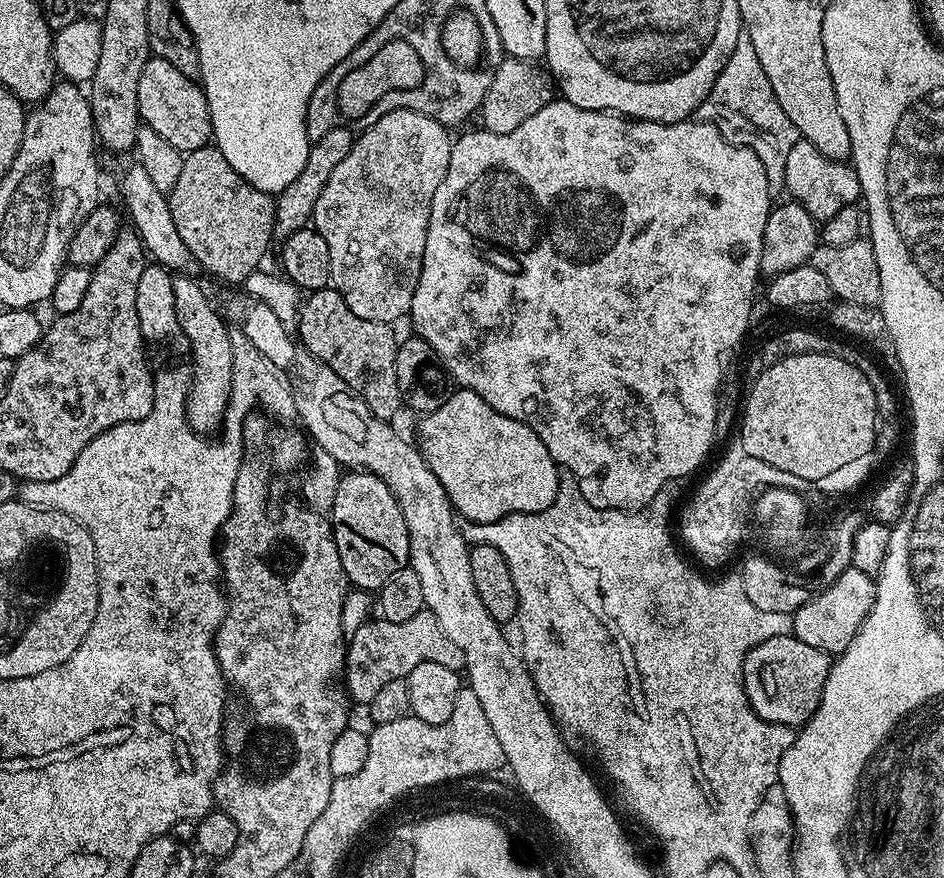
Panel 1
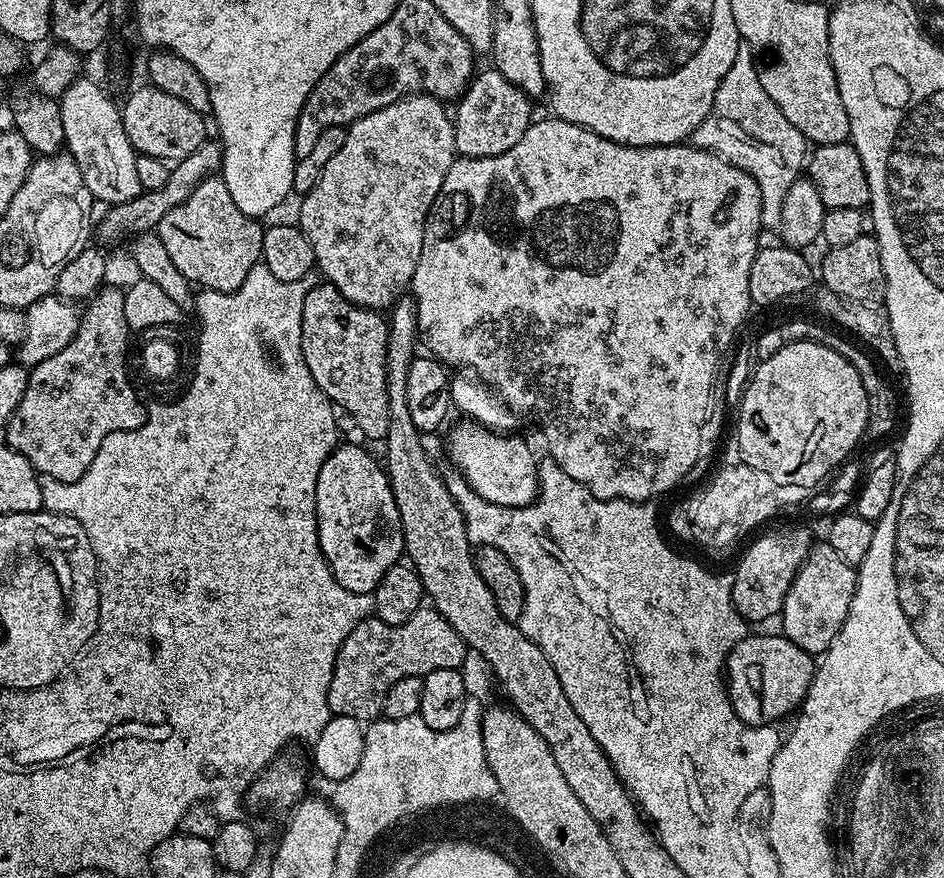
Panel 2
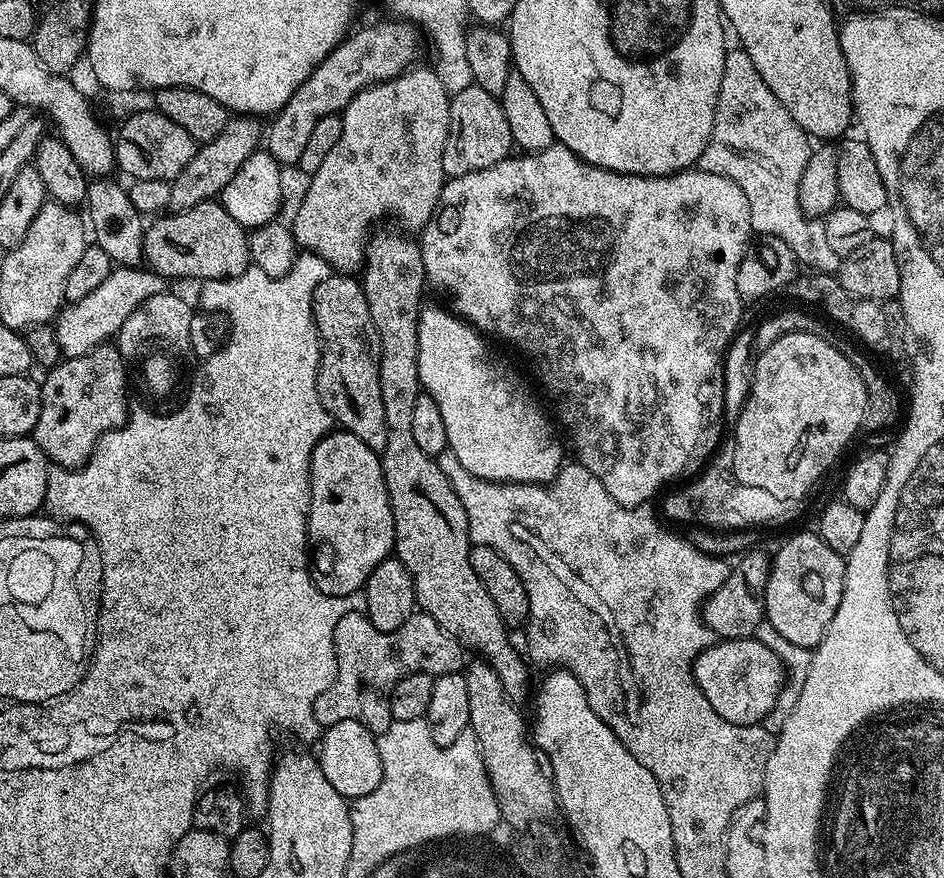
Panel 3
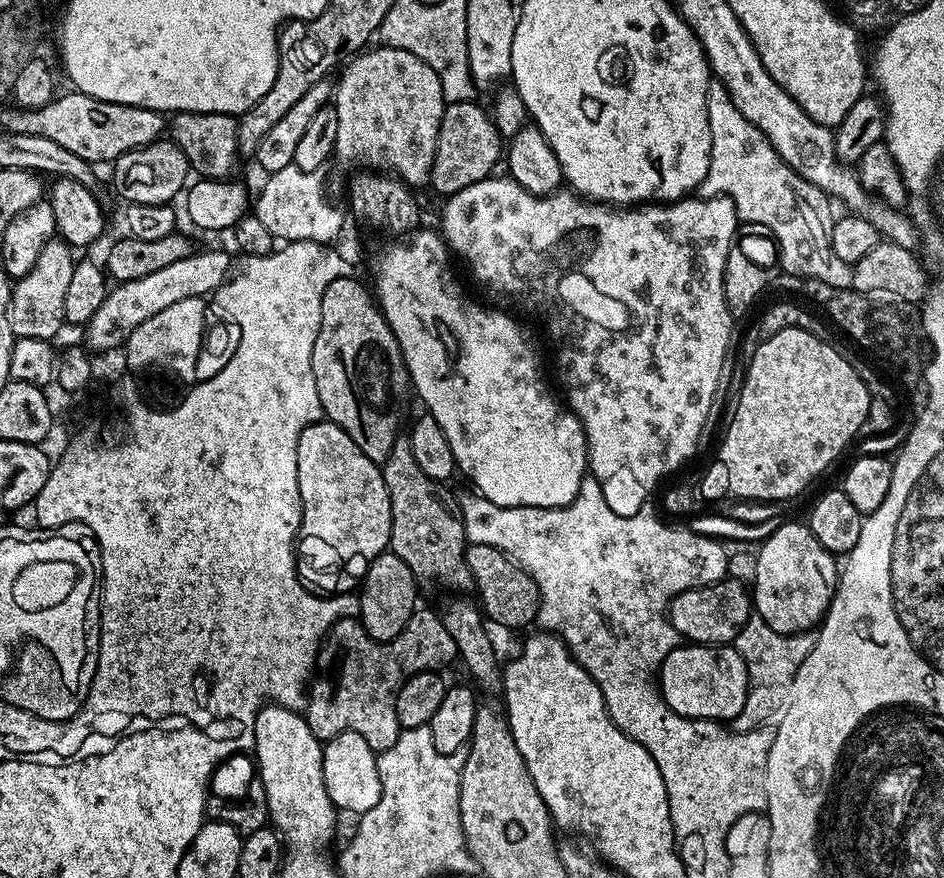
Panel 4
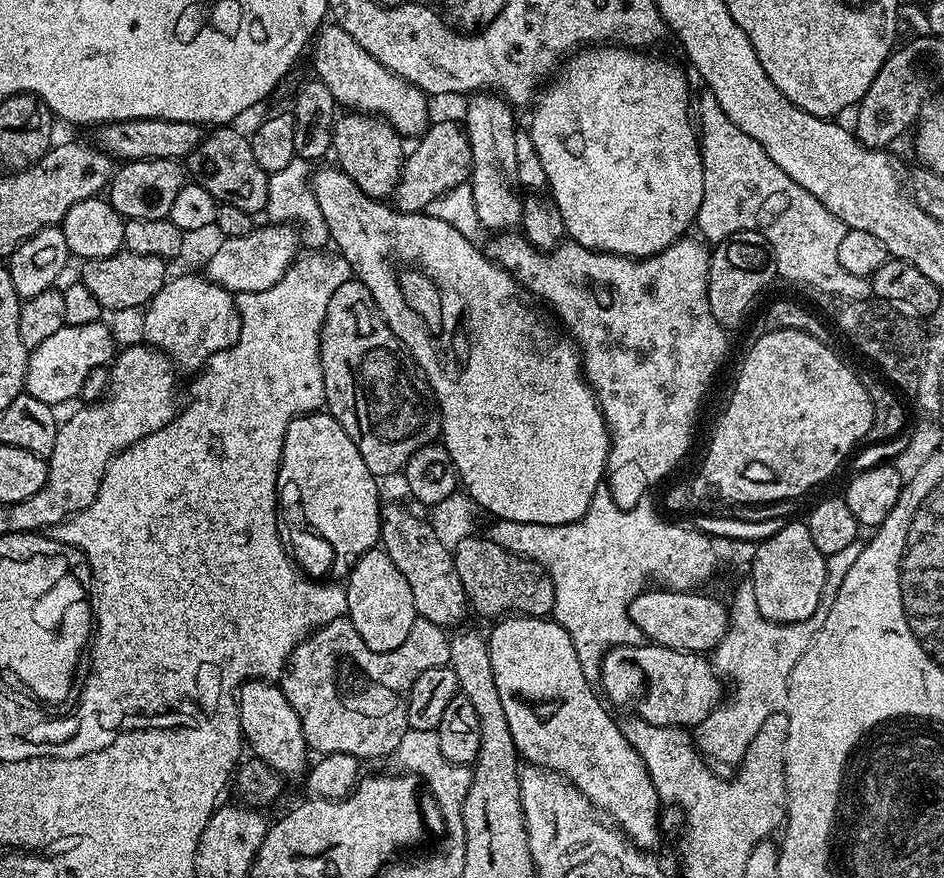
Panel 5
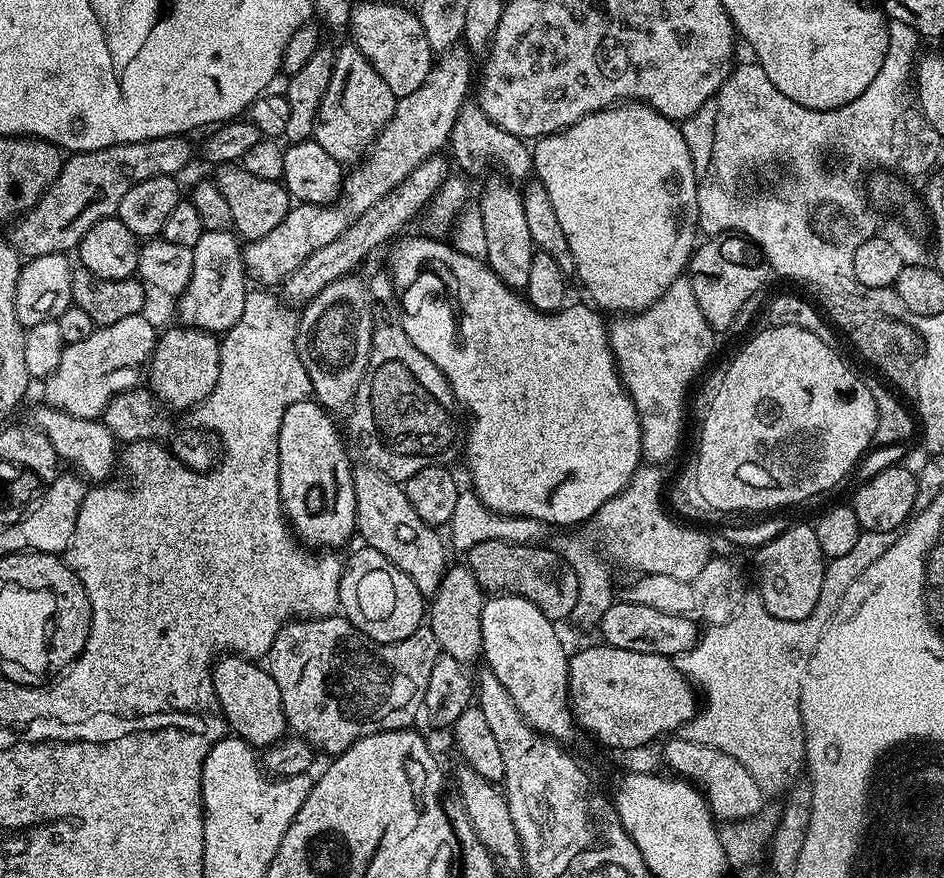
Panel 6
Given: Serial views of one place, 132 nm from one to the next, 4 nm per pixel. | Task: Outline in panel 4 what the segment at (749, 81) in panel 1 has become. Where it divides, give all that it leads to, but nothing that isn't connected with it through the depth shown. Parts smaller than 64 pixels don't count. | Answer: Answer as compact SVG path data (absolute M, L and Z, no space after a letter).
M709 79L706 106L712 145L710 146L710 170L700 183L699 195L704 198L729 196L736 207L737 217L745 225L757 224L767 228L776 240L778 264L785 273L820 280L829 286L851 287L851 265L845 264L842 258L838 258L838 254L834 254L833 226L836 216L832 214L831 206L833 205L829 197L810 182L806 182L806 178L802 178L789 164L786 164L776 153L772 143L762 134L762 130L758 130L758 126L754 126L749 120L742 118L742 114L738 114L738 106L734 106L726 86L722 86L720 80Z

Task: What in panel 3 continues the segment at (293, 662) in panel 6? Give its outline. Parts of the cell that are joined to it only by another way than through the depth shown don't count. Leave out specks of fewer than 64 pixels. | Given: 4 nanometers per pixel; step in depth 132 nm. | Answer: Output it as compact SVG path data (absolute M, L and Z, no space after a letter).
M422 611L406 618L398 630L389 632L378 630L363 612L346 614L334 626L334 650L338 674L328 689L318 694L318 702L314 702L317 725L353 720L362 722L373 734L384 732L393 722L388 693L398 681L415 672L425 672L435 678L461 671L466 664L464 645Z

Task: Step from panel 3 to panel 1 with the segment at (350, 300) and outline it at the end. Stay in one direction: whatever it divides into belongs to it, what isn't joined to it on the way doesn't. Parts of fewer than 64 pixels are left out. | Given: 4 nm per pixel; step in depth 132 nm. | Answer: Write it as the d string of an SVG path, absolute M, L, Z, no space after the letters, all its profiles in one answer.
M331 286L311 293L298 308L302 348L344 379L378 419L389 422L396 420L396 411L402 405L398 369L394 367L398 336L392 331L393 325L358 318Z

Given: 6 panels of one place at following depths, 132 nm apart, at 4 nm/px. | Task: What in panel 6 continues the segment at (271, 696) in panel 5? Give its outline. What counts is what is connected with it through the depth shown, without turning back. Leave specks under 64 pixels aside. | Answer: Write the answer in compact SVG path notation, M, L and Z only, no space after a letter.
M235 654L219 657L212 665L212 685L220 703L220 715L227 727L253 748L263 750L281 740L289 731L282 694L278 694L278 682L274 682L272 673L257 661Z

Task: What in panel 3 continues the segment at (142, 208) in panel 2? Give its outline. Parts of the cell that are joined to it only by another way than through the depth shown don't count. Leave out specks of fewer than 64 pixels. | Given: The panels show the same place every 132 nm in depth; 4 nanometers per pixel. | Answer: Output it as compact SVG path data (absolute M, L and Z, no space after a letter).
M236 114L229 119L222 134L218 134L213 140L203 141L197 147L194 158L186 162L186 170L182 170L182 174L178 174L175 180L171 181L171 211L190 210L207 200L216 200L220 191L230 182L230 178L234 178L238 170L242 170L242 162L246 162L246 158L257 155L266 136L265 129L262 124L260 128L260 124L261 121L255 116Z

